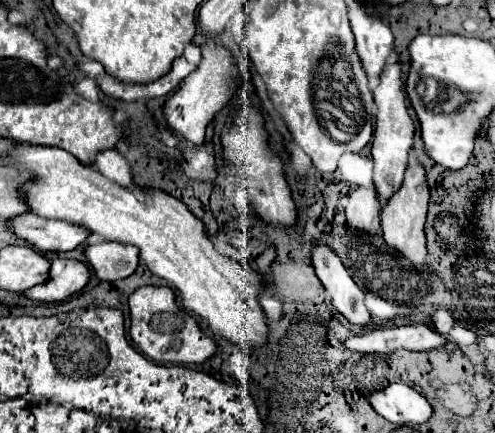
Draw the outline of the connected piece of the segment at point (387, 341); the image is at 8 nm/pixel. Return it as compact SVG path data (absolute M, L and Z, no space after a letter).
M410 324L400 328L384 328L374 330L362 336L348 338L344 346L352 352L360 354L394 354L396 350L412 350L424 352L438 346L444 346L446 338L434 332L426 324Z

